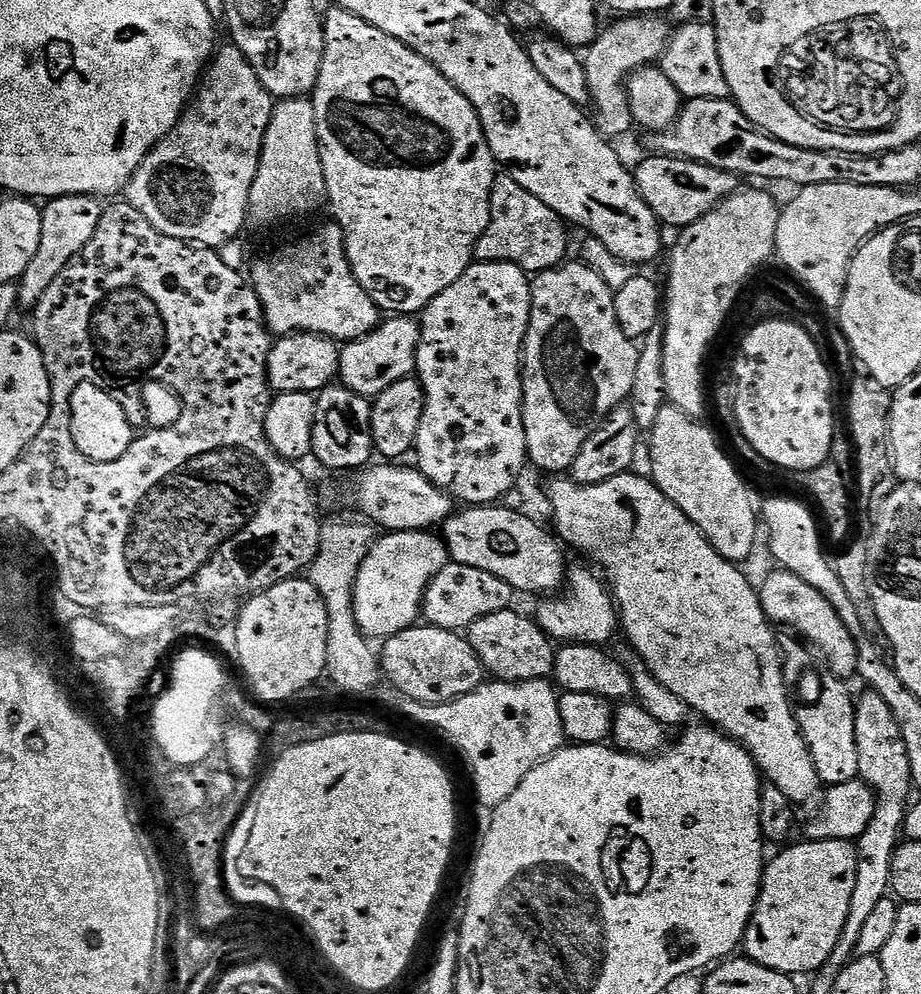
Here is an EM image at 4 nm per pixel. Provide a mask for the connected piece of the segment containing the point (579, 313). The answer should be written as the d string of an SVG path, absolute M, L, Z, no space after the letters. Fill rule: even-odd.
M565 262L558 268L535 273L522 357L524 425L531 467L556 472L552 474L564 474L571 469L574 458L578 458L578 450L582 450L582 442L586 442L592 431L631 397L639 357L637 341L629 339L619 325L613 290L594 269L583 262Z

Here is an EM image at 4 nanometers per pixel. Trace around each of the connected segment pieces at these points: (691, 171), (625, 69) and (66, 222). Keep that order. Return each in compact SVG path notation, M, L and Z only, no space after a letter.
M651 155L634 168L634 175L637 190L661 225L668 227L669 224L675 230L686 229L738 190L738 177L733 172L723 172L714 166L677 156Z
M624 14L612 25L601 27L596 40L583 53L584 73L586 74L586 86L590 90L590 108L596 111L594 123L597 131L605 138L612 136L624 136L631 128L634 128L634 121L630 114L630 102L628 101L628 89L626 81L631 73L640 68L647 68L655 65L668 48L670 39L670 27L664 21L665 17L660 14Z
M58 196L47 201L42 208L42 242L38 242L38 250L34 258L30 258L30 266L20 275L16 298L21 309L35 309L40 303L42 294L50 290L54 278L66 270L66 262L74 258L94 238L94 230L98 230L98 222L102 218L105 205L94 196Z

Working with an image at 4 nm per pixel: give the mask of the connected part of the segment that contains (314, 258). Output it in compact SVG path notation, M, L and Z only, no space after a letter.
M335 222L320 224L293 244L251 261L250 283L260 299L264 322L273 337L311 332L327 340L361 340L382 323L382 313L354 278L344 245L344 231Z

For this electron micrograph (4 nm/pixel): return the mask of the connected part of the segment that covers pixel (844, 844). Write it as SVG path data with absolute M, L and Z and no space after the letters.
M805 839L803 843L793 843L777 851L780 853L769 864L767 861L760 877L760 893L754 914L742 945L743 951L748 951L745 952L747 959L793 978L800 978L803 972L819 972L830 954L834 954L834 946L838 946L838 938L846 926L846 914L850 914L850 898L854 894L856 877L856 849L849 841Z

